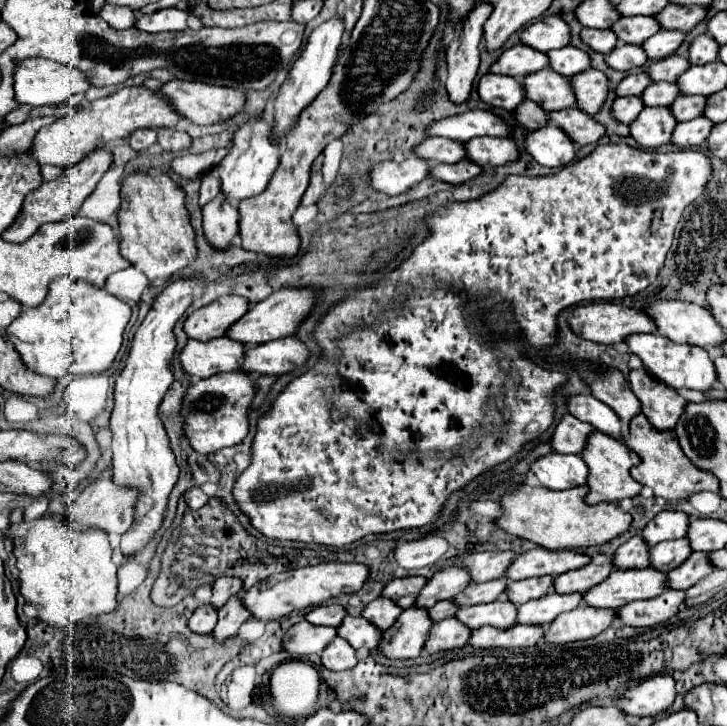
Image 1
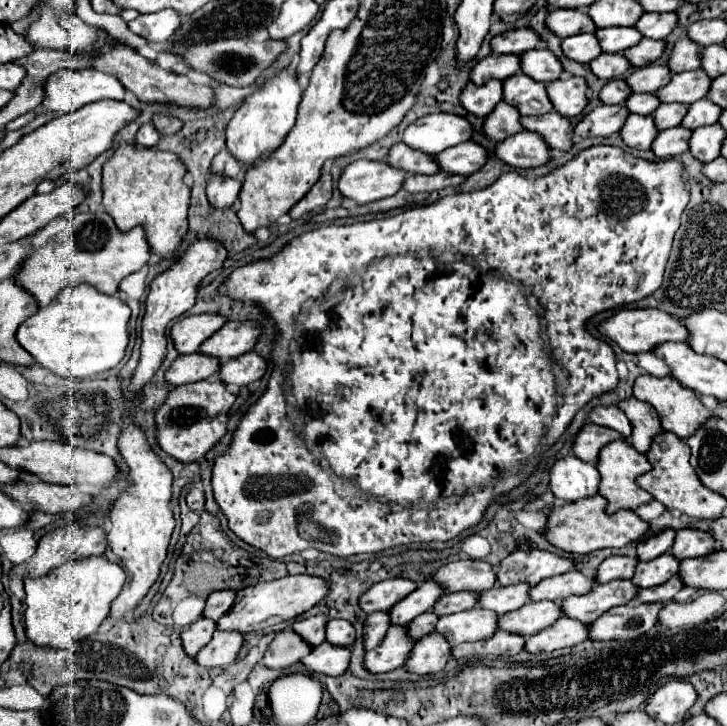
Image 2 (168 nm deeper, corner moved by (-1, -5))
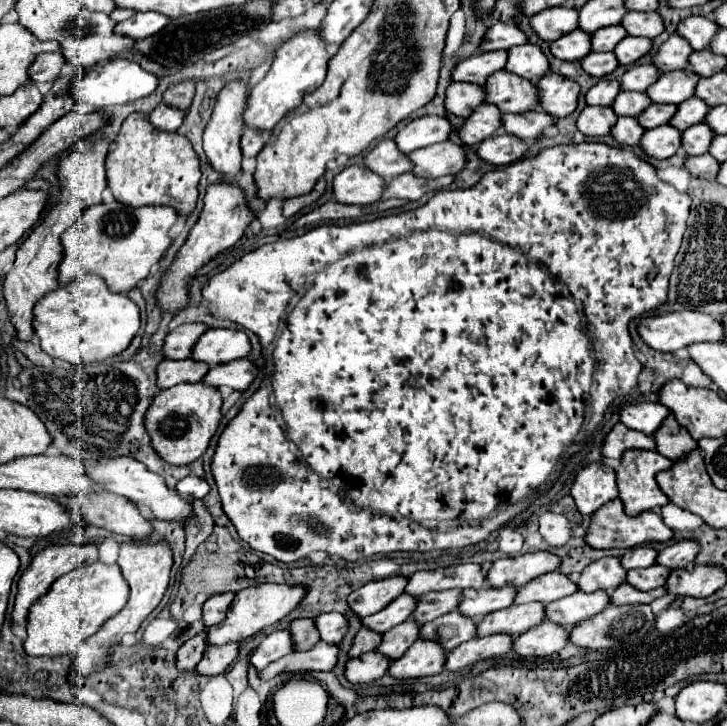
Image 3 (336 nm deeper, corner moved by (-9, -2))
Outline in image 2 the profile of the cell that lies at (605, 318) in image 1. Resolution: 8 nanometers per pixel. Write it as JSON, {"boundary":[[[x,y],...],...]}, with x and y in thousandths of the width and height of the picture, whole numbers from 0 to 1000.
{"boundary":[[[869,424],[869,427],[853,427],[847,430],[845,435],[834,438],[825,452],[823,452],[828,460],[834,460],[839,468],[845,468],[858,485],[869,485],[869,488],[880,488],[880,485],[894,485],[900,482],[902,477],[913,474],[913,471],[944,471],[946,468],[946,455],[944,449],[924,438],[922,433],[911,430],[911,427],[902,427],[902,424],[886,424],[886,427],[878,427],[878,424]]]}

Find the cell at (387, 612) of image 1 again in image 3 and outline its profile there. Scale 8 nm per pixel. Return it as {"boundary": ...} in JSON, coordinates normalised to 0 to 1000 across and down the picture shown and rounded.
{"boundary":[[[498,864],[492,869],[492,875],[487,877],[481,905],[492,905],[492,902],[501,902],[506,897],[514,897],[514,891],[520,891],[520,886],[525,886],[525,872],[517,872],[517,869]]]}

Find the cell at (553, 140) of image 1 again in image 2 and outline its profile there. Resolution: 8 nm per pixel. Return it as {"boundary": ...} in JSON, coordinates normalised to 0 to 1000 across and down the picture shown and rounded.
{"boundary":[[[724,179],[685,196],[680,212],[685,220],[704,231],[737,231],[757,220],[757,207],[751,196],[746,196],[740,185],[729,185]]]}

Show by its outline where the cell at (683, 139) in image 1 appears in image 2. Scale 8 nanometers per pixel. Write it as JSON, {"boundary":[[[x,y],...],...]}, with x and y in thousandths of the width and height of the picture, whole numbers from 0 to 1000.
{"boundary":[[[927,174],[927,176],[916,176],[908,179],[908,185],[900,190],[897,196],[897,209],[902,218],[908,220],[919,220],[927,218],[938,209],[946,207],[946,193],[949,193],[949,179],[938,176],[938,174]]]}

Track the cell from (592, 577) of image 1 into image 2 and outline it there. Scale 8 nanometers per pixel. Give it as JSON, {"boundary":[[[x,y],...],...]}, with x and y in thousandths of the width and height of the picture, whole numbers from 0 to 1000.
{"boundary":[[[784,785],[770,793],[743,799],[737,807],[729,810],[729,826],[735,826],[735,829],[740,829],[740,826],[773,829],[781,821],[806,818],[806,813],[812,813],[814,807],[817,807],[814,793],[803,793],[795,785]]]}

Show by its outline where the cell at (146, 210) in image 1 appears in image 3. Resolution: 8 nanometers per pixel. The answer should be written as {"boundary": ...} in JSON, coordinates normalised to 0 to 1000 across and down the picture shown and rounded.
{"boundary":[[[182,156],[160,189],[146,216],[146,244],[160,277],[176,285],[234,282],[245,296],[259,299],[272,274],[275,225],[261,194],[245,183],[226,183],[204,169],[195,156]]]}

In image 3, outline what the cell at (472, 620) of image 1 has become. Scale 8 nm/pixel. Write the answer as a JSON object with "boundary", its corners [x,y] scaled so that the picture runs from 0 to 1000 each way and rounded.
{"boundary":[[[627,839],[627,842],[619,842],[591,858],[586,858],[578,866],[578,877],[605,883],[613,897],[622,897],[633,886],[655,877],[655,855],[641,853],[641,847],[635,847]]]}

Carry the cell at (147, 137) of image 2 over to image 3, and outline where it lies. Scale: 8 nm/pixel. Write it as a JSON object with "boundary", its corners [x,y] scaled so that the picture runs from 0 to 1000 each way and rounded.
{"boundary":[[[220,142],[209,156],[206,156],[206,169],[217,178],[217,180],[234,180],[239,183],[248,172],[250,172],[253,156],[245,150],[237,150],[226,142]]]}

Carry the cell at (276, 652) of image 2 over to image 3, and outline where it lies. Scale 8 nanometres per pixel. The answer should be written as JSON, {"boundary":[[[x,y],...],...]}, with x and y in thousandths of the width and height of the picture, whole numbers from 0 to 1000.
{"boundary":[[[391,866],[391,869],[377,869],[377,872],[371,872],[358,888],[355,888],[355,894],[347,899],[347,905],[344,905],[344,913],[355,921],[355,924],[360,924],[360,921],[366,921],[374,910],[380,910],[380,908],[385,908],[385,905],[391,905],[391,902],[396,902],[396,899],[402,899],[402,897],[407,897],[407,891],[404,891],[404,886],[402,886],[402,875],[399,875],[399,869],[396,866]]]}

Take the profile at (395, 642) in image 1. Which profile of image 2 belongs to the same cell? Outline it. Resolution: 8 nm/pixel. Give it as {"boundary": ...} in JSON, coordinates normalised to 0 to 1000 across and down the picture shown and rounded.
{"boundary":[[[536,862],[525,887],[501,901],[501,920],[509,928],[525,928],[553,920],[567,890],[569,882],[564,882],[553,862]]]}

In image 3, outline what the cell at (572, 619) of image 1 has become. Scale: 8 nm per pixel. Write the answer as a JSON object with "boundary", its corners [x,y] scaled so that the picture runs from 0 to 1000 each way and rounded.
{"boundary":[[[748,853],[743,861],[707,880],[707,897],[718,905],[754,905],[779,891],[781,883],[784,866]]]}

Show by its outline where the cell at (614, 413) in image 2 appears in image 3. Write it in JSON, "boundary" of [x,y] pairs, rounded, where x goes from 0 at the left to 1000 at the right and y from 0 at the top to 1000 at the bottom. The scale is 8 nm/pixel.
{"boundary":[[[875,555],[853,566],[853,580],[875,594],[897,599],[922,566],[908,555]]]}

